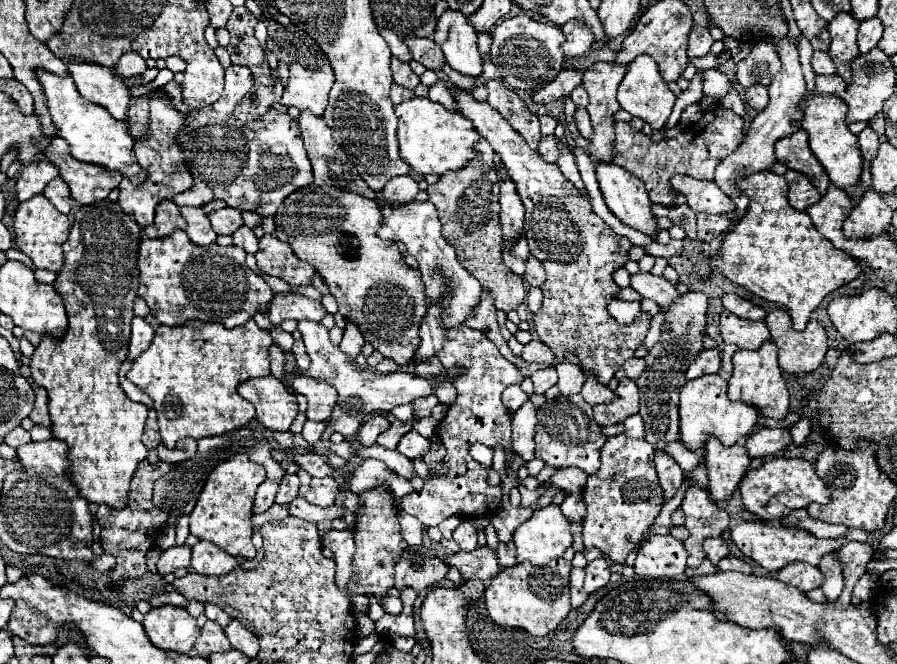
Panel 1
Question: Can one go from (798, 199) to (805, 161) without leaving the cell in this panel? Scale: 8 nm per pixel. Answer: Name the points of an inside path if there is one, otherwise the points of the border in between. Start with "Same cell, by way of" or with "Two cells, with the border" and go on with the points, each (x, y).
Two cells, with the border (788, 169), (803, 173), (822, 196)

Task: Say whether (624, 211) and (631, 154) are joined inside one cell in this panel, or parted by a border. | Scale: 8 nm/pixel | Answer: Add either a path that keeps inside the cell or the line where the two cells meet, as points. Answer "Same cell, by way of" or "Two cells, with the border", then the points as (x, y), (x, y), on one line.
Two cells, with the border (613, 162), (619, 165), (619, 167), (627, 169), (629, 173), (633, 173), (638, 180), (642, 181), (652, 204)

